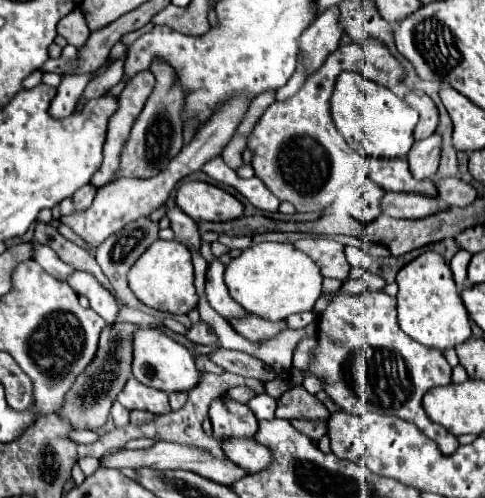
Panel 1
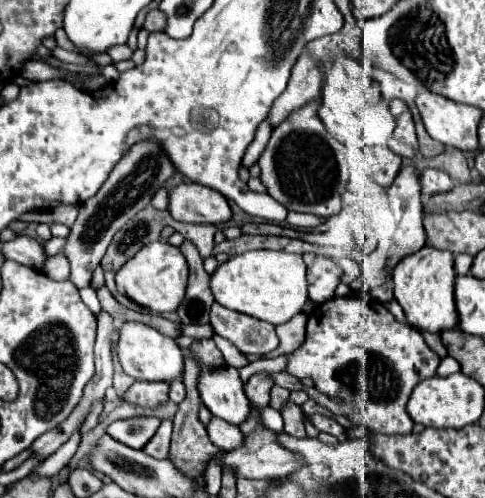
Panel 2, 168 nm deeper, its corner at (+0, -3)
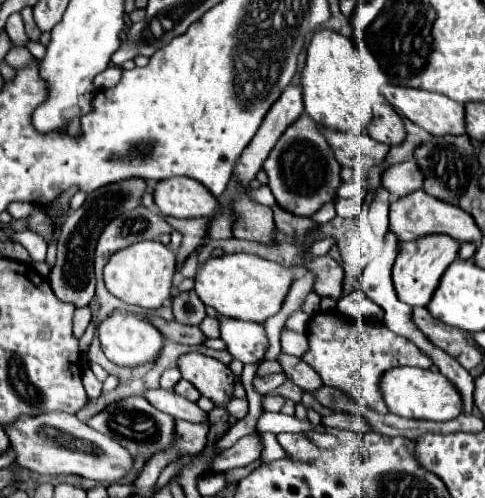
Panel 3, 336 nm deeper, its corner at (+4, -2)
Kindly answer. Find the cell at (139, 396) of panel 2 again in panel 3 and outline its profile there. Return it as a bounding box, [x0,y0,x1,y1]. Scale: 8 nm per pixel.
[160,369,180,389]

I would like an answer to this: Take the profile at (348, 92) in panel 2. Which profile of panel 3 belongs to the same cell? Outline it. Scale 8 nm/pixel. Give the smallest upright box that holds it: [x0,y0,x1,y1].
[300,29,386,133]

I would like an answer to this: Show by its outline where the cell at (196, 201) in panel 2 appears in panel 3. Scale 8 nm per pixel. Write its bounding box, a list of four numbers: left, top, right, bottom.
[154,177,216,217]

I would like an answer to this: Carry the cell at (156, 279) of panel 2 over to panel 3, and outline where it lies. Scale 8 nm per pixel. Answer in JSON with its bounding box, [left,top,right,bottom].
[104,241,176,309]

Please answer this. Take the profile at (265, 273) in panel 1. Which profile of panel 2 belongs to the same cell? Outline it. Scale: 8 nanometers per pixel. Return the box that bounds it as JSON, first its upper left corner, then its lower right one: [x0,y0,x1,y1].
[210,250,308,326]

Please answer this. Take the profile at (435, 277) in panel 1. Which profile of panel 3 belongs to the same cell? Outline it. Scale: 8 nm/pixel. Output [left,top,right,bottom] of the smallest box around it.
[392,235,460,307]

